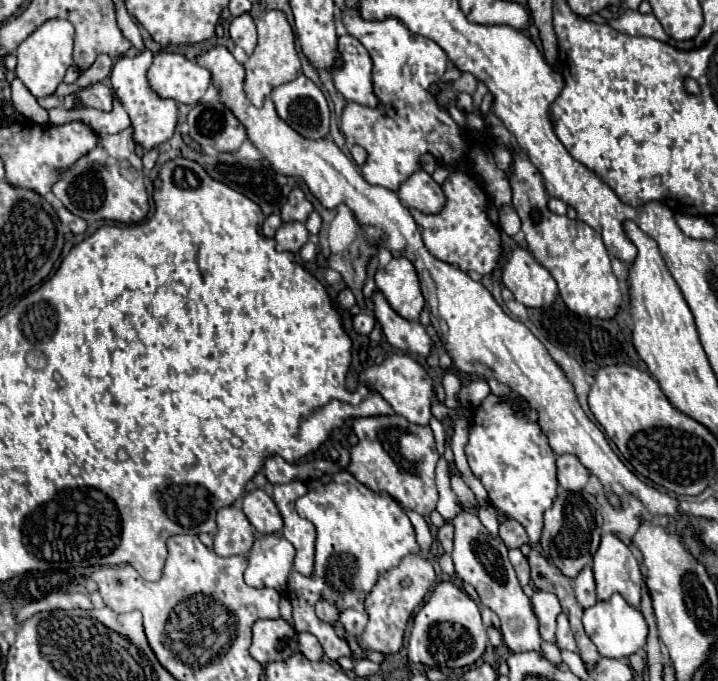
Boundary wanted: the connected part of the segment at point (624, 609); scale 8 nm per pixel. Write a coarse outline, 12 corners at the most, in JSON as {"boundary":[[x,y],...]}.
{"boundary":[[619,594],[583,612],[599,654],[627,658],[647,640],[641,612]]}

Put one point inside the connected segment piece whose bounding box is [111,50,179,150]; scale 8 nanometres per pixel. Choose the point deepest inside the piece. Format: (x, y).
(153, 120)

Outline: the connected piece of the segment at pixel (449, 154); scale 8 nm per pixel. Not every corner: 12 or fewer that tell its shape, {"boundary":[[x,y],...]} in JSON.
{"boundary":[[341,20],[373,60],[379,108],[349,102],[347,144],[397,192],[431,152],[449,166],[489,144],[427,88],[447,68],[401,20]]}

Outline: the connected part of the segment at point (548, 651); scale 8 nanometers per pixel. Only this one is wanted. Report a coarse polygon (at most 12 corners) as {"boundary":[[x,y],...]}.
{"boundary":[[543,641],[541,652],[553,665],[561,664],[561,653],[555,644]]}

